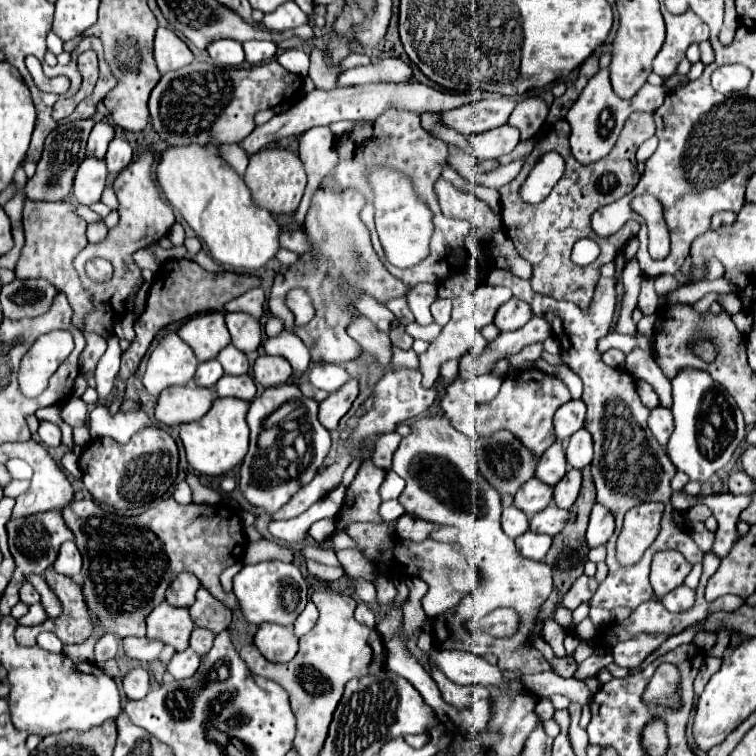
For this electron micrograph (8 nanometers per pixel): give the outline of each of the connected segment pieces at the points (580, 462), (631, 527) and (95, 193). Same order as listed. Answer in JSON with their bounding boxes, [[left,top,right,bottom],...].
[[566,429,592,469],[616,502,664,565],[72,157,106,205]]

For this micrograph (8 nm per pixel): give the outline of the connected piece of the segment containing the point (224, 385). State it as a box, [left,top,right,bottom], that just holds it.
[216,375,256,401]

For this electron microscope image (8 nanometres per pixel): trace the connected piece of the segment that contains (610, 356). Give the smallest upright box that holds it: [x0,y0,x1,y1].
[602,349,626,369]

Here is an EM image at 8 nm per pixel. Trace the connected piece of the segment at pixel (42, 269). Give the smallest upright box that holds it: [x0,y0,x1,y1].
[14,201,106,371]

